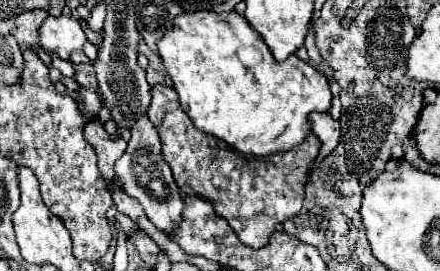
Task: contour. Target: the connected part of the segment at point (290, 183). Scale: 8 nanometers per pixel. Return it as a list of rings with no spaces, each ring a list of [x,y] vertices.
[[[168,85],[152,87],[148,119],[158,129],[164,161],[170,165],[182,193],[196,195],[214,205],[216,215],[224,217],[242,243],[264,247],[278,223],[294,217],[304,199],[304,183],[312,161],[318,155],[320,141],[308,135],[302,143],[270,157],[248,157],[228,147],[224,141],[198,131],[190,117],[180,109],[178,95]]]

